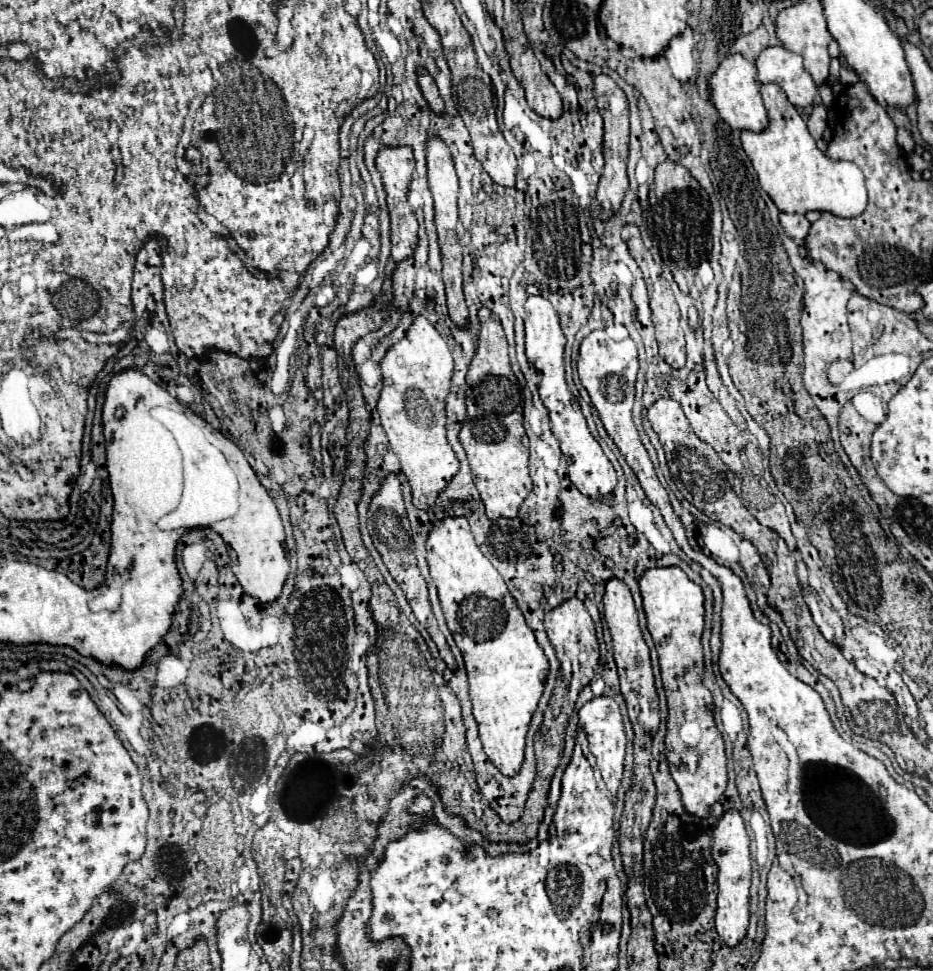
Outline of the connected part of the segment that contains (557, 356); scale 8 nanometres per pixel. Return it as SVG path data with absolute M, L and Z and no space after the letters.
M531 295L525 303L525 311L527 311L527 321L525 321L525 341L527 341L527 357L533 359L537 371L541 373L541 383L539 383L539 395L545 403L545 407L549 409L551 415L551 429L555 433L555 437L559 439L561 451L571 457L569 463L569 477L573 481L573 485L587 497L595 499L601 495L607 495L613 491L613 487L617 485L617 475L615 469L611 465L611 461L607 459L607 455L603 453L601 445L597 443L597 439L589 433L587 429L587 421L579 409L579 403L575 401L573 393L567 387L565 381L565 365L563 365L563 349L565 349L565 335L559 327L559 317L553 309L553 305L541 297L541 295Z

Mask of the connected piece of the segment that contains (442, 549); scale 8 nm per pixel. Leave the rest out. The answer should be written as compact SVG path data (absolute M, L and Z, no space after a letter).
M449 517L435 523L427 539L427 561L431 579L439 591L449 631L453 633L453 639L465 659L469 675L469 693L473 701L473 715L479 725L479 737L483 741L483 749L503 775L513 777L519 773L525 761L525 737L529 731L531 717L543 695L545 679L549 673L549 661L541 645L537 643L533 631L525 623L525 617L517 601L511 597L503 577L475 545L465 517Z

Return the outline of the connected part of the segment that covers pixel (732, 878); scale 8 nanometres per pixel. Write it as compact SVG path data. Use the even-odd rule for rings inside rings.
M729 809L717 823L713 831L713 859L719 867L719 895L717 895L717 915L715 927L719 937L735 947L747 933L749 927L749 887L751 887L751 855L749 855L749 835L745 823L737 809Z

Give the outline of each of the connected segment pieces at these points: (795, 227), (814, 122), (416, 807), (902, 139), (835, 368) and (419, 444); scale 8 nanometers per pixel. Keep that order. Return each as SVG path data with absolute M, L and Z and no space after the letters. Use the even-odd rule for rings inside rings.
M781 213L779 215L779 221L781 221L781 225L783 225L783 229L785 229L785 233L803 249L803 245L805 245L805 237L807 237L807 233L809 233L809 227L811 227L811 223L805 219L805 215L791 215L791 213Z
M815 105L813 107L813 113L809 115L809 131L813 135L813 139L821 139L823 137L823 131L827 127L827 109L823 105Z
M427 795L417 797L415 803L413 803L413 807L411 807L413 813L431 813L431 809L433 809L433 801Z
M897 129L897 143L904 153L909 154L915 148L915 142L913 137L908 131L904 129Z
M837 361L837 363L833 363L829 367L829 381L833 385L839 385L851 369L853 369L853 363L851 361Z
M417 317L405 339L397 341L387 351L381 361L381 371L383 389L377 403L381 425L393 453L401 461L405 477L409 479L413 505L417 509L429 509L459 471L459 459L445 435L445 399L453 377L451 351L437 329L425 317Z

